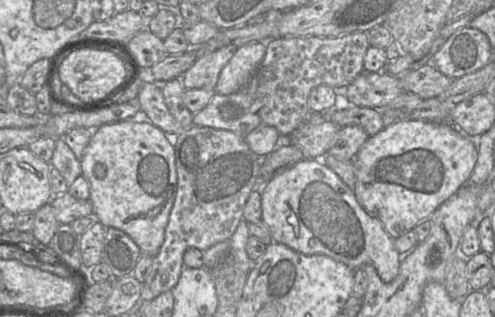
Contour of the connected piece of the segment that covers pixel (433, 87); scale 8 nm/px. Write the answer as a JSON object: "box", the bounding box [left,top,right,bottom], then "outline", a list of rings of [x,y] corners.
{"box":[400,63,453,98],"outline":[[[431,63],[404,73],[400,76],[400,80],[404,92],[412,92],[423,98],[439,96],[453,81]]]}

